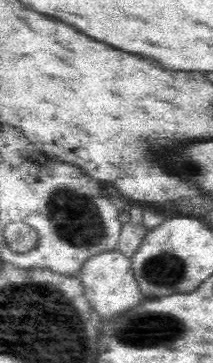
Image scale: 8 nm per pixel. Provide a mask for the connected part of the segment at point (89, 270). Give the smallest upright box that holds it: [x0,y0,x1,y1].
[77,248,145,318]

